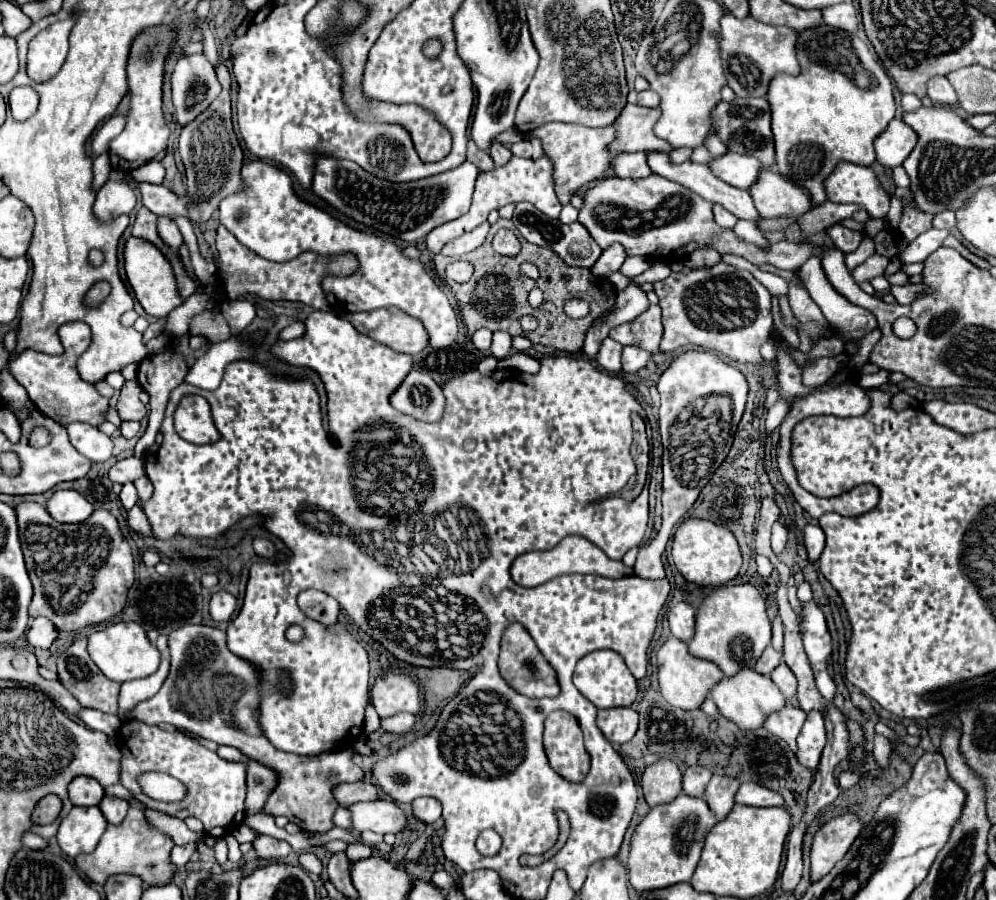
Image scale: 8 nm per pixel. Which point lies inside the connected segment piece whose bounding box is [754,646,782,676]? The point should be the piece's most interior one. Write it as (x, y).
(770, 659)

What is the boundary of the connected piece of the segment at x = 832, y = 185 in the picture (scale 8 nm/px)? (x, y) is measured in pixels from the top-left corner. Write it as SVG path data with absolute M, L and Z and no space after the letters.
M840 162L834 174L830 174L824 184L830 202L852 202L862 206L872 218L886 218L890 196L872 168L864 168L852 162Z

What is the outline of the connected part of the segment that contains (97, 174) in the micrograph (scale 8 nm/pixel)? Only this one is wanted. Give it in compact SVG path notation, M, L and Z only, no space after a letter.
M100 154L94 160L94 188L96 190L106 182L108 172L110 172L110 158L108 158L108 154Z

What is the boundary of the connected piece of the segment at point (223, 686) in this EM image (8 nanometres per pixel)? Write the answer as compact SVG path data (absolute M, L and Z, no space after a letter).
M180 626L170 632L172 666L160 692L136 706L130 718L146 724L168 722L176 728L198 734L218 744L234 746L248 758L272 768L278 784L266 800L262 812L270 816L288 816L304 832L328 832L334 828L332 816L338 802L332 788L340 782L360 782L362 768L352 762L352 750L322 752L318 756L296 756L274 748L258 728L260 708L260 672L248 660L232 654L226 646L226 632L212 626Z

